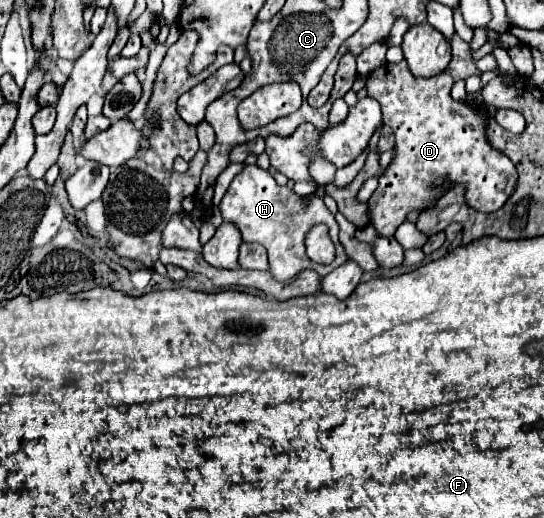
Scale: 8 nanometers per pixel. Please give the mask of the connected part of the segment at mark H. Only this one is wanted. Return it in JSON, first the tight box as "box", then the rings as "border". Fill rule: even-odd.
{"box":[220,165,348,281],"border":[[[244,165],[244,169],[232,179],[226,195],[220,201],[220,211],[226,221],[232,221],[238,225],[242,239],[246,243],[256,241],[268,249],[270,273],[278,281],[290,281],[300,269],[306,269],[306,267],[318,271],[320,277],[324,277],[326,273],[330,273],[332,269],[336,269],[338,265],[348,261],[348,257],[338,241],[338,223],[336,223],[334,215],[328,211],[328,207],[324,205],[324,201],[320,197],[312,195],[310,203],[302,205],[302,199],[292,189],[280,187],[276,183],[276,179],[268,171],[260,169],[258,165]],[[318,223],[324,223],[330,229],[330,239],[336,245],[336,259],[328,265],[314,263],[306,255],[304,239],[306,239],[308,231]]]}

